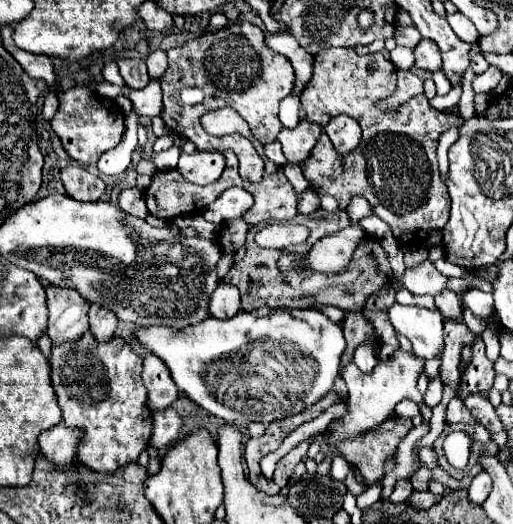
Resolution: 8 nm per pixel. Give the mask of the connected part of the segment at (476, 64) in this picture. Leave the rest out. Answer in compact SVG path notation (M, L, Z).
M473 44L471 49L471 68L475 75L485 72L489 68L489 63L481 55L480 49L477 44Z

